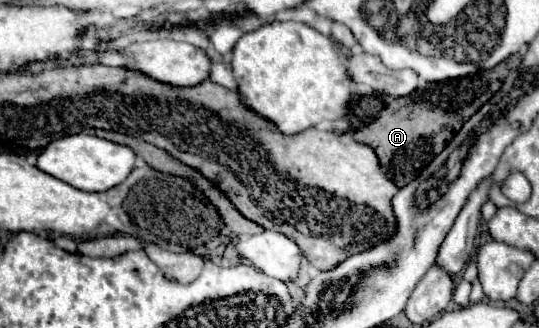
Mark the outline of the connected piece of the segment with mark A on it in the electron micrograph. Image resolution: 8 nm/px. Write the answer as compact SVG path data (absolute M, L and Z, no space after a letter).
M511 55L493 69L479 71L461 79L431 83L427 89L419 89L413 95L397 97L385 105L385 109L373 123L357 131L355 137L357 141L375 147L375 153L379 155L383 169L387 169L391 179L395 179L395 183L403 187L419 175L421 163L423 167L427 167L433 161L433 157L445 149L445 145L455 137L463 123L471 115L475 115L501 89L505 77L519 65L521 57Z

